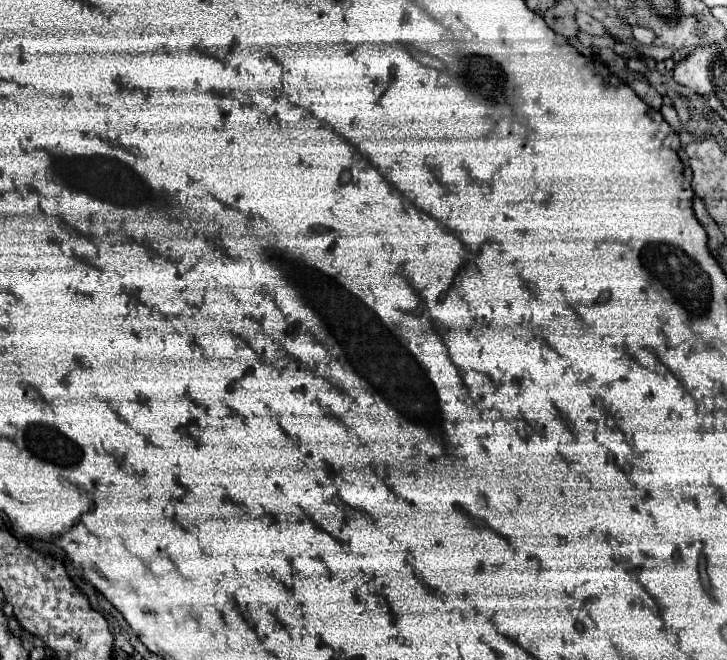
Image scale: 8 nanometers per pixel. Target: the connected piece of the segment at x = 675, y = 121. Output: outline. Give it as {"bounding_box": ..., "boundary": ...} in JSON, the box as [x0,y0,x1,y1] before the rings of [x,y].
{"bounding_box":[663,105,682,134],"boundary":[[[665,105],[663,117],[670,124],[670,126],[676,130],[676,132],[679,134],[681,133],[682,125],[680,124],[676,109],[673,105]]]}

